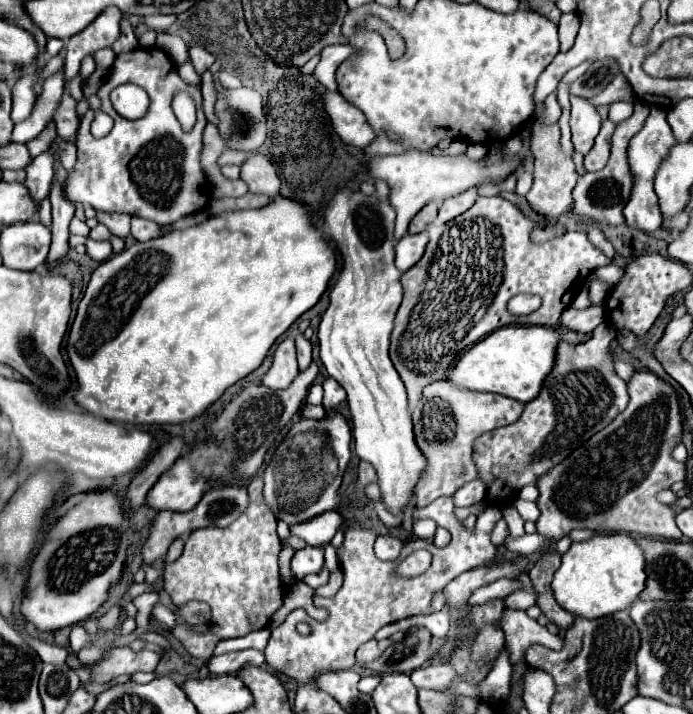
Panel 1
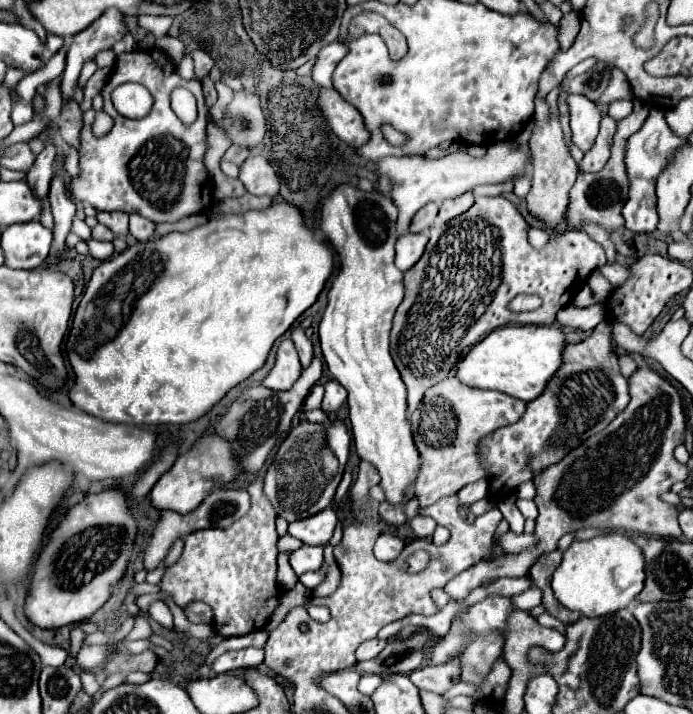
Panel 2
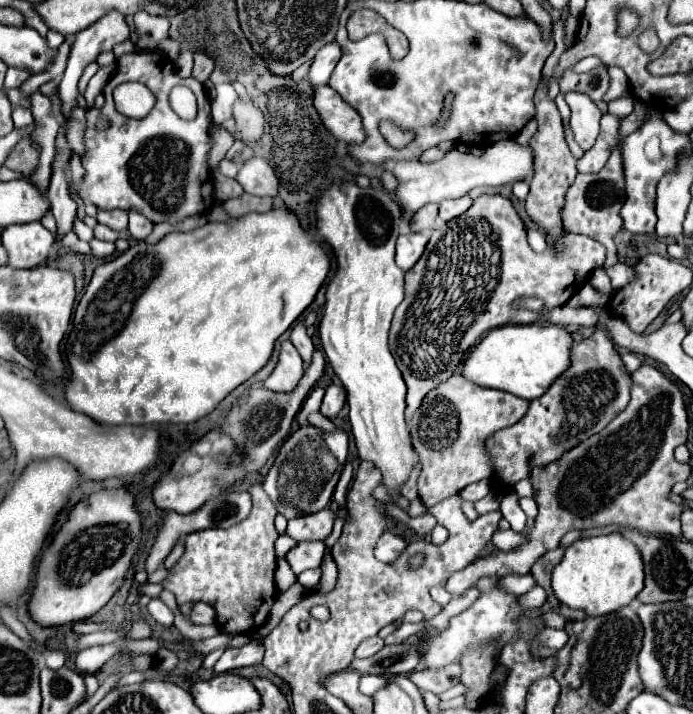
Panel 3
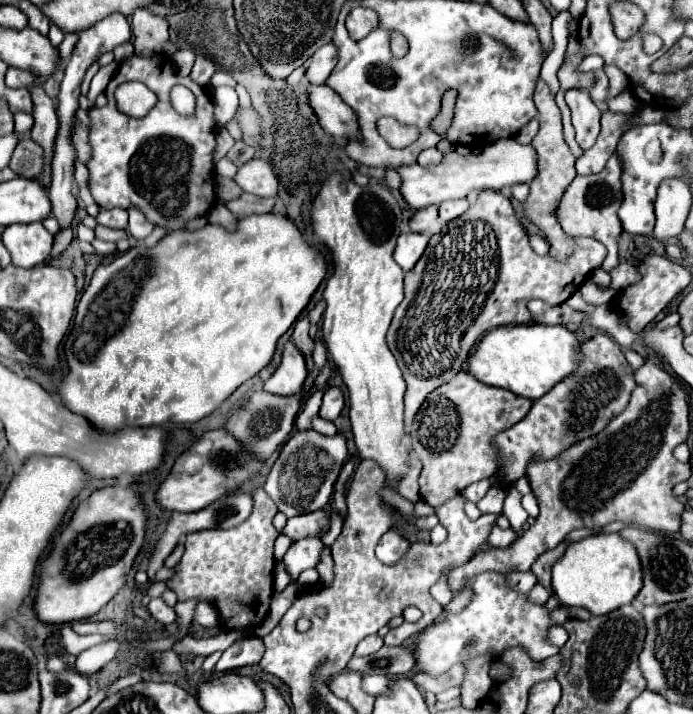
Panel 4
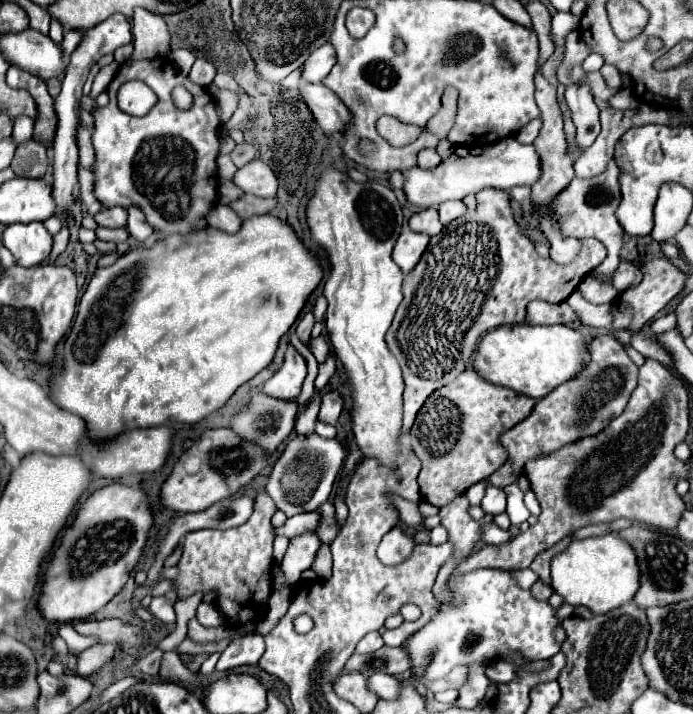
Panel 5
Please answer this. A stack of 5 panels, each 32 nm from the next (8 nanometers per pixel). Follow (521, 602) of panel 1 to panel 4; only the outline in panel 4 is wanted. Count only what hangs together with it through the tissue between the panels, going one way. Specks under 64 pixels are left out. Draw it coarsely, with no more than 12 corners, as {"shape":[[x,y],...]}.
{"shape":[[535,584],[528,594],[534,604],[546,604],[550,592]]}

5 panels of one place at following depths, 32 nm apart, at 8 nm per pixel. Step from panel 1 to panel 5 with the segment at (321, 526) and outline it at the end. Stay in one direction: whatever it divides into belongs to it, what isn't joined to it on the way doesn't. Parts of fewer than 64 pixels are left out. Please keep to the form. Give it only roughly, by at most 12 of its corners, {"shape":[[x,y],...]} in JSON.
{"shape":[[320,512],[296,514],[276,530],[292,538],[316,532]]}

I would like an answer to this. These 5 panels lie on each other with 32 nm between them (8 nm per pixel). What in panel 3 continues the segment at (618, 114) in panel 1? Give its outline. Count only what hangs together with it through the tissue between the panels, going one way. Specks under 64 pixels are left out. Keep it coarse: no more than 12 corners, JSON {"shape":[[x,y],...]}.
{"shape":[[632,96],[608,102],[608,112],[618,118],[634,108]]}

